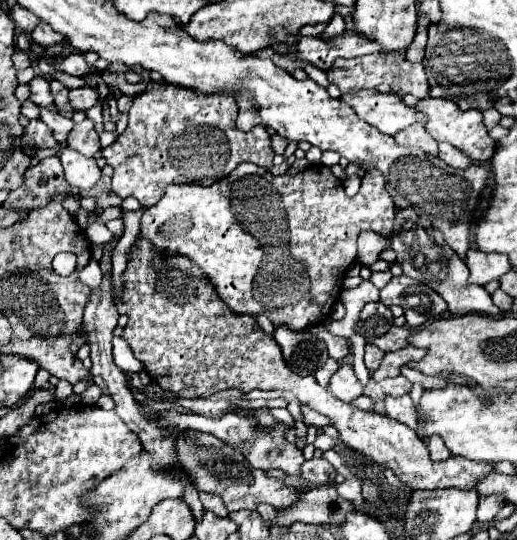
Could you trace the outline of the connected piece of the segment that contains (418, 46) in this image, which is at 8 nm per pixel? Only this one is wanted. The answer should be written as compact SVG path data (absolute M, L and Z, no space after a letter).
M418 20L418 30L416 30L416 36L414 36L414 42L406 48L406 58L410 62L422 62L424 60L426 32L428 32L428 20Z

